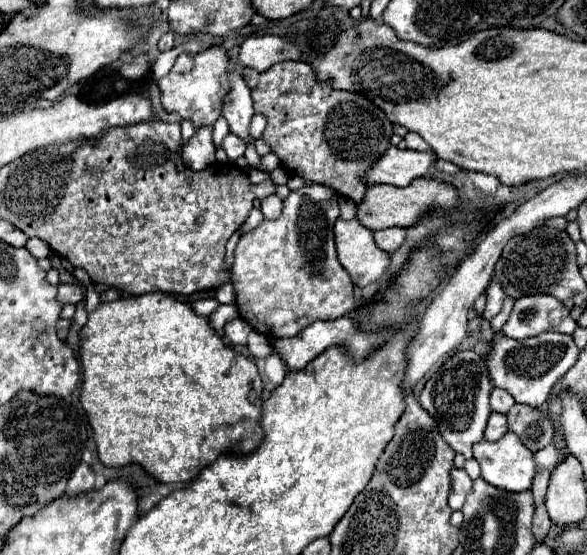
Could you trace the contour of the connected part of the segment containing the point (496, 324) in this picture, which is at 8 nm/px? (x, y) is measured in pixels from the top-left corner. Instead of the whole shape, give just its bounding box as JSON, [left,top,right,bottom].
[490,297,514,333]

